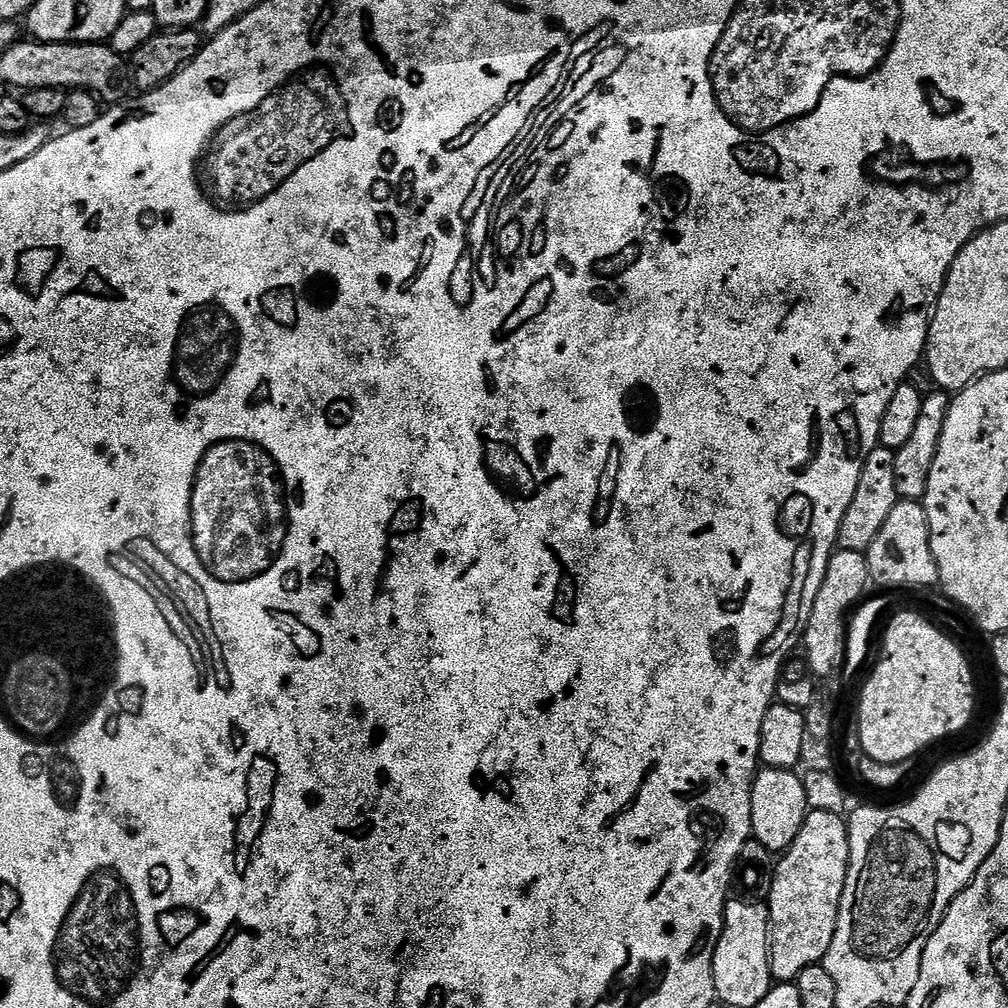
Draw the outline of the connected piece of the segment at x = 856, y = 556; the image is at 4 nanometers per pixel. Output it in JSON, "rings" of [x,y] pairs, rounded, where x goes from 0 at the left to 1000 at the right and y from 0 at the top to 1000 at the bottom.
{"rings":[[[847,546],[826,547],[819,562],[819,573],[815,573],[812,593],[808,593],[808,605],[804,605],[804,617],[796,632],[796,647],[802,652],[807,671],[816,673],[829,669],[829,659],[833,659],[834,651],[840,649],[841,631],[837,627],[837,617],[839,621],[843,608],[854,598],[853,590],[860,583],[863,583],[860,551]]]}

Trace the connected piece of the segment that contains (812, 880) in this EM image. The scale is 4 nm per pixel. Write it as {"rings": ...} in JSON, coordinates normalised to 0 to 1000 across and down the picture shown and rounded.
{"rings":[[[819,804],[803,805],[796,815],[796,823],[792,823],[792,831],[782,844],[773,850],[766,867],[766,882],[761,891],[762,906],[766,916],[764,926],[764,958],[766,970],[770,974],[788,974],[800,958],[814,955],[823,942],[823,935],[827,935],[827,923],[831,919],[831,907],[835,887],[839,879],[839,867],[843,855],[843,831],[841,815],[837,810],[819,808]]]}

